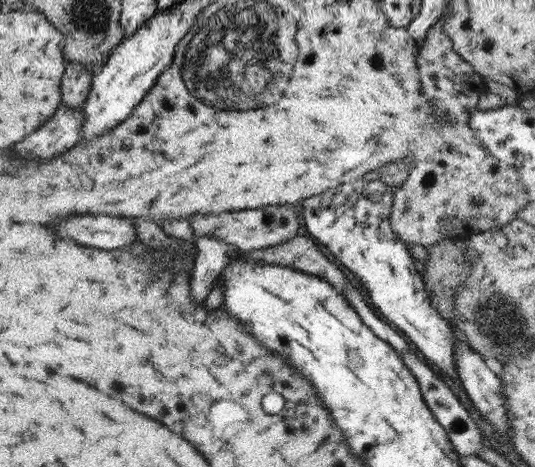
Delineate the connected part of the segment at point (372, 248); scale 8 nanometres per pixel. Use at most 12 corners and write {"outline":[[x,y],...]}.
{"outline":[[361,178],[300,202],[305,230],[388,325],[460,384],[458,334]]}

